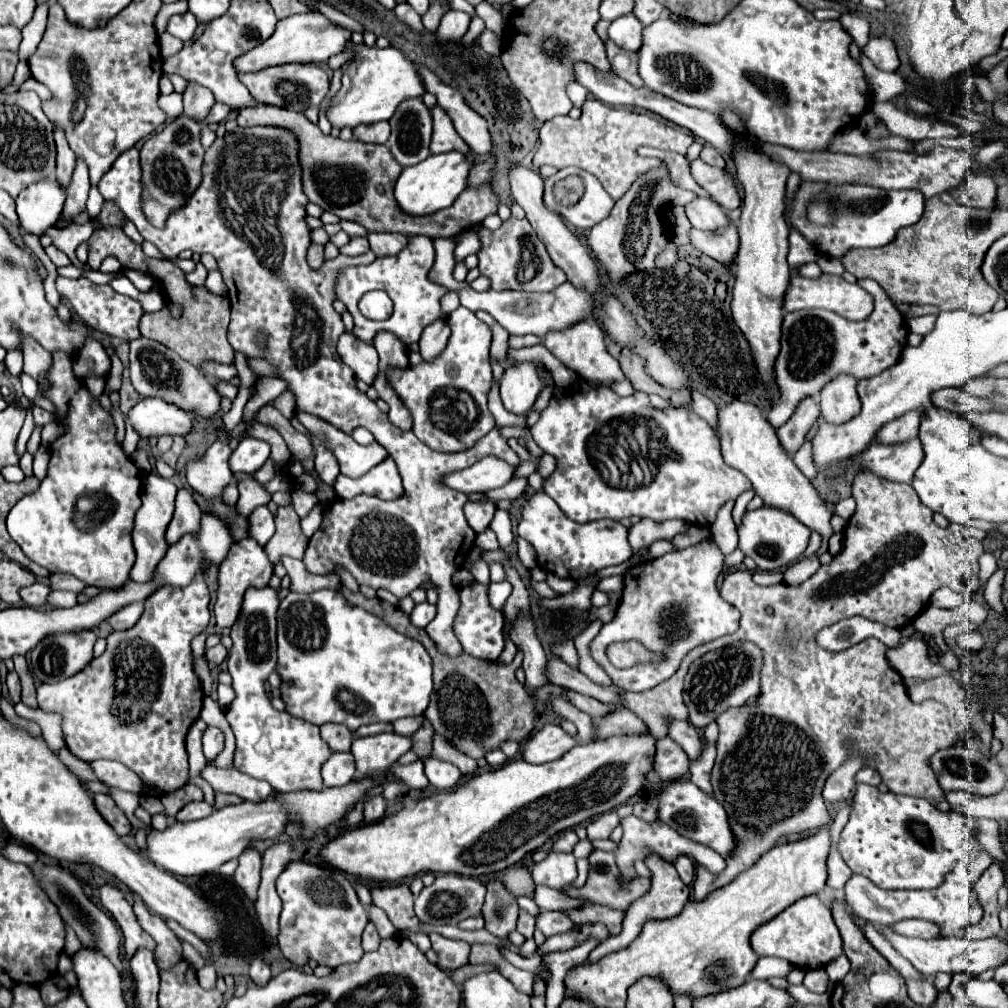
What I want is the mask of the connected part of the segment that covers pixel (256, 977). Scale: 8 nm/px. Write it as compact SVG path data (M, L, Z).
M255 956L255 958L251 960L251 964L249 964L249 976L251 976L251 980L253 980L257 986L263 986L263 984L267 984L267 982L271 980L269 966L267 966L259 956Z

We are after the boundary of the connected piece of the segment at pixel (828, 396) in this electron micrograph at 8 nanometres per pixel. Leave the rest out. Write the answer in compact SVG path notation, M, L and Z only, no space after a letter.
M837 376L821 390L821 416L829 424L843 424L859 414L861 402L857 396L857 380L853 376Z

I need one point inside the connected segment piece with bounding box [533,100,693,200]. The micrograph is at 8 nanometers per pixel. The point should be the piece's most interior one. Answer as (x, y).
(603, 141)

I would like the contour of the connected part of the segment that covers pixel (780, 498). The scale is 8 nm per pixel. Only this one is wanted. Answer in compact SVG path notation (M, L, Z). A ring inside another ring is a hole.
M733 400L731 404L719 410L719 434L721 434L721 452L725 462L741 470L751 480L753 490L763 498L763 504L793 514L809 530L819 532L825 546L825 542L833 534L833 528L829 524L833 512L823 502L811 480L793 464L793 458L781 448L775 430L767 424L761 412L753 404L743 404L739 400Z

